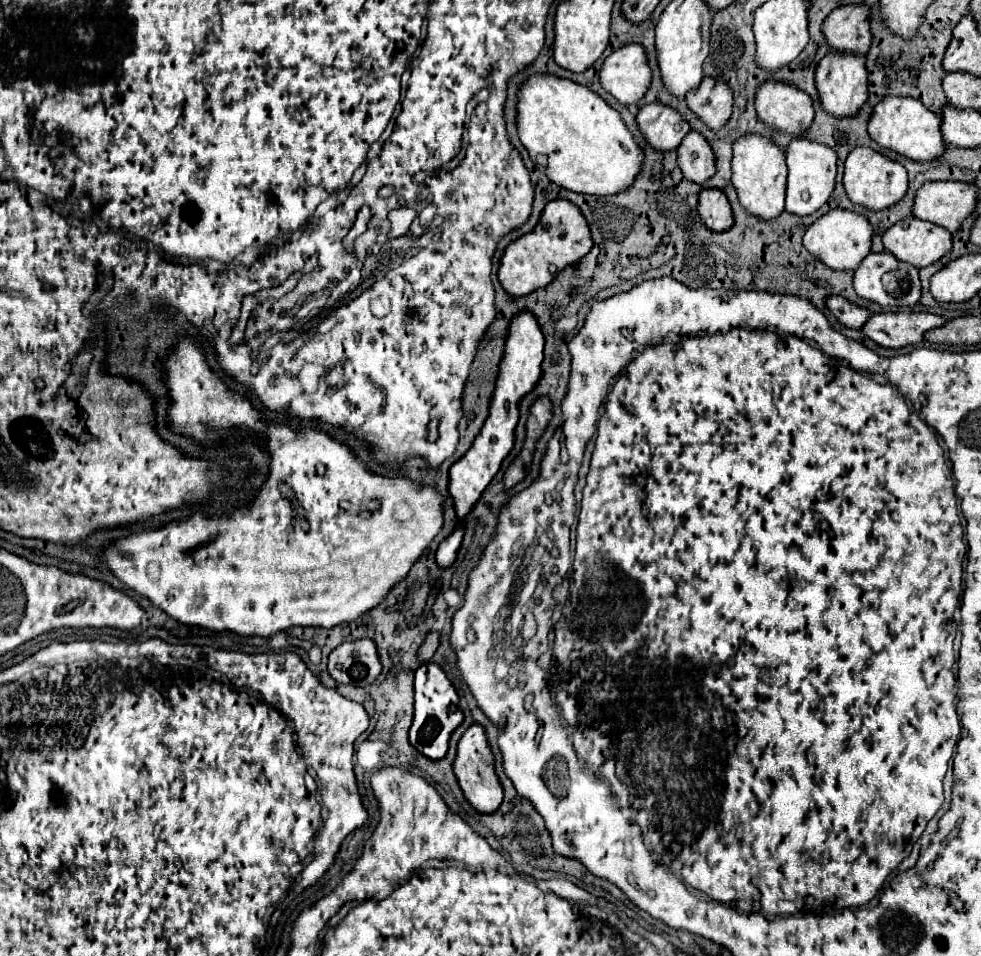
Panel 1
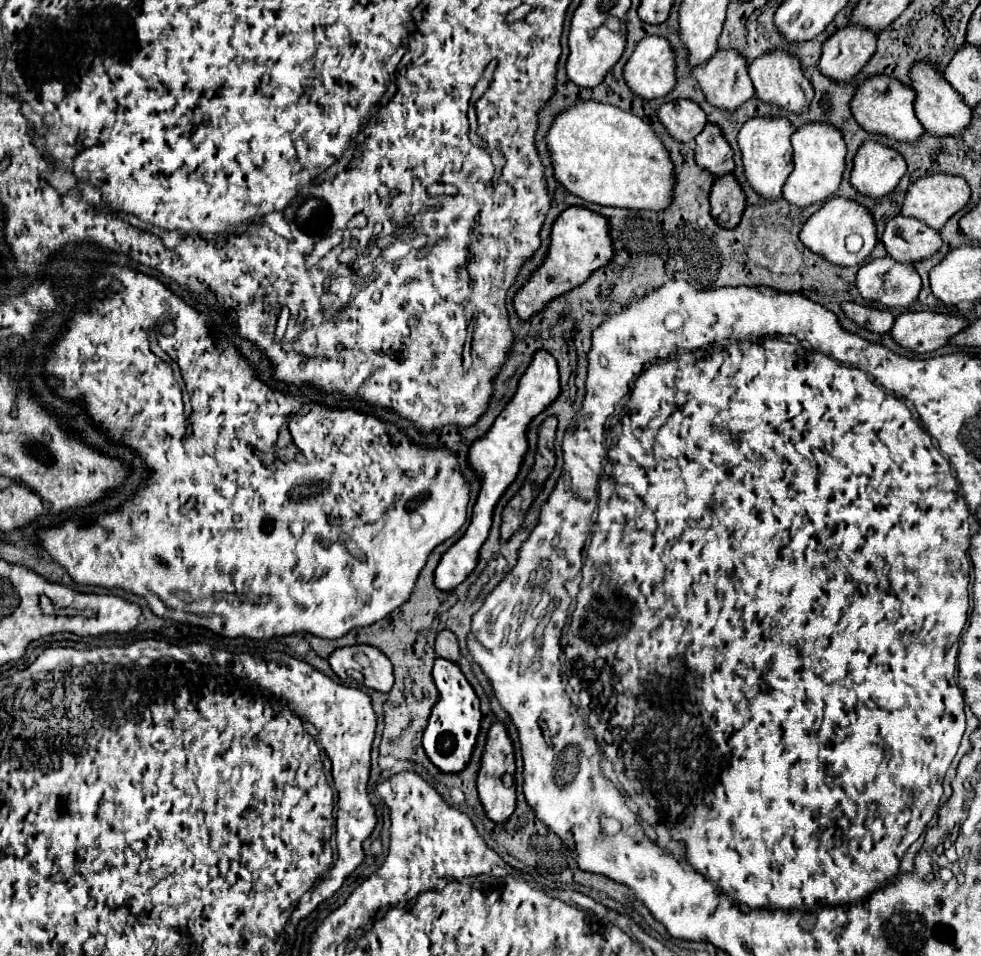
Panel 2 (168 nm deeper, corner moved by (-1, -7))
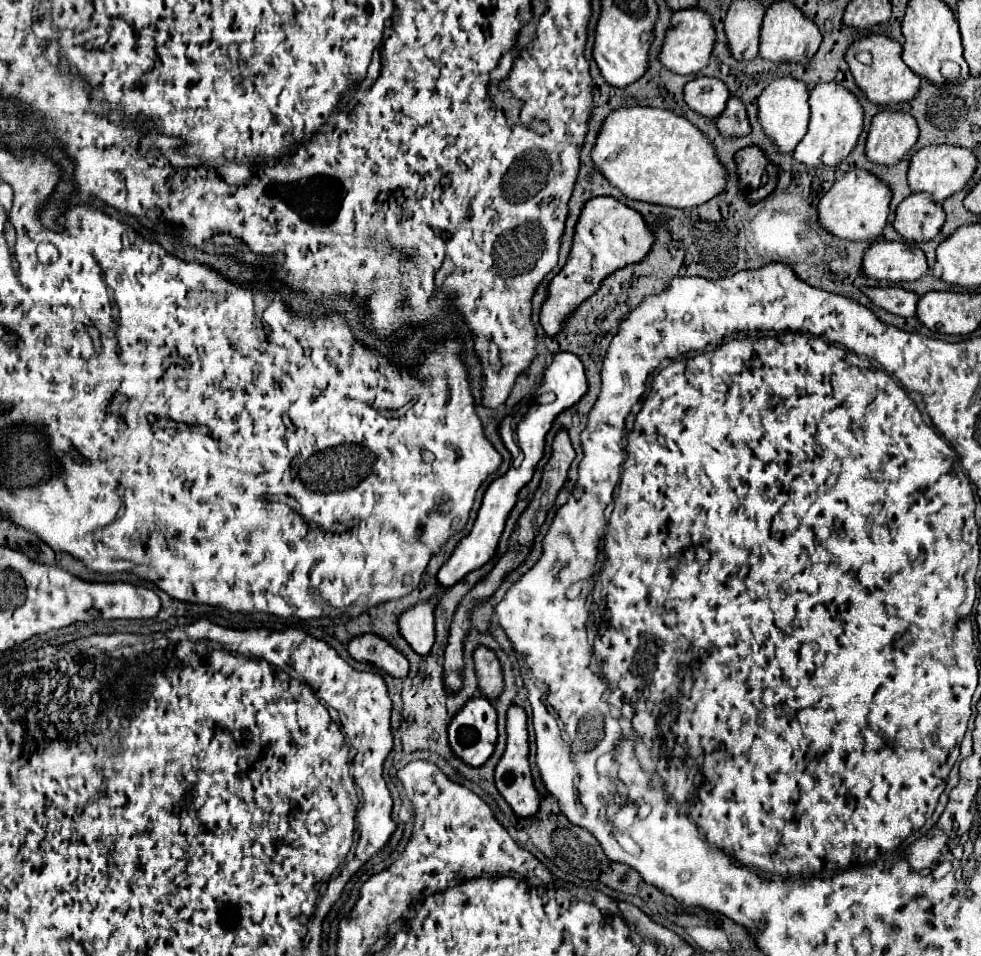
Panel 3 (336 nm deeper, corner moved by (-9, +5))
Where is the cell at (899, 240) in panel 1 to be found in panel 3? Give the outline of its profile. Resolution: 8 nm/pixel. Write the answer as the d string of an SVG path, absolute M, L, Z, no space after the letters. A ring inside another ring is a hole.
M912 193L896 209L894 227L908 241L930 241L944 225L942 205L932 201L928 193Z

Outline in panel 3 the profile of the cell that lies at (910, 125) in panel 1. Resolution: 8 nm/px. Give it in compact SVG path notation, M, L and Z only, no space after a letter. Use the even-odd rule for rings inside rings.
M868 35L858 41L854 41L846 51L846 63L858 83L858 87L866 93L866 97L872 103L888 105L888 103L904 103L916 97L916 91L920 87L920 77L902 61L902 45L886 35ZM858 51L868 51L872 55L872 63L864 65L856 59Z

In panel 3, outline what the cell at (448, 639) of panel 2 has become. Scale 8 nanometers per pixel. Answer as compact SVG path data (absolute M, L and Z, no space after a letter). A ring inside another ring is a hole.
M478 647L474 651L476 659L476 673L480 689L484 691L484 697L490 701L496 701L500 693L504 691L504 677L502 677L502 665L496 657L496 653L488 647Z

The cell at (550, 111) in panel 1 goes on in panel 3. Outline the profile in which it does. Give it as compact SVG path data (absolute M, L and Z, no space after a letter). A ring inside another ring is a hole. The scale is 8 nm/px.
M624 107L608 115L592 151L596 169L628 199L690 209L726 189L726 171L710 139L686 117L668 109Z

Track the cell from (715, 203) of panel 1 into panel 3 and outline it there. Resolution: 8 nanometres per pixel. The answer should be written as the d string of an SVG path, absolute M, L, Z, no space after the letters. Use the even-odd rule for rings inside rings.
M746 147L746 149L738 151L736 153L736 163L738 163L740 185L744 189L748 189L748 199L750 201L756 203L756 201L768 197L776 189L778 171L776 171L776 167L772 169L772 163L768 161L766 153L760 147ZM768 169L770 169L770 181L766 185L762 185L764 171L768 173Z

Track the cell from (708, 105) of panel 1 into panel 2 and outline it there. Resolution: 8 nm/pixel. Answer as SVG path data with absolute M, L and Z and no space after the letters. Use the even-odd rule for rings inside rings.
M718 51L716 57L696 69L692 77L698 81L706 101L726 113L738 109L754 95L746 59L736 55L736 51Z

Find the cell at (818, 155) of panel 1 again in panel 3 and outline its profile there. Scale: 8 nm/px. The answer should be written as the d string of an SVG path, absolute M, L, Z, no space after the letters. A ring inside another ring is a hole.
M826 81L818 83L810 91L810 123L806 135L800 139L800 143L794 149L794 159L804 163L806 167L836 167L848 157L848 153L854 149L858 135L862 131L864 121L864 109L858 103L856 95L850 93L846 87Z

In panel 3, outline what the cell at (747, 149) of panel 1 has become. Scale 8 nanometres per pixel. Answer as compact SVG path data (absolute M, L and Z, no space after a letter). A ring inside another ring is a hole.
M792 75L774 79L760 95L758 99L758 117L766 131L766 135L780 147L780 151L792 153L796 149L796 143L804 137L808 119L810 119L810 105L808 105L808 85L800 79L794 79Z

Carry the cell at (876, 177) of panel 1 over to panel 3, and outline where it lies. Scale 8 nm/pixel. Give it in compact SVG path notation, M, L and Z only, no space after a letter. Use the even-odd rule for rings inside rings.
M882 109L872 117L866 155L872 163L892 165L908 153L918 139L918 125L910 113Z

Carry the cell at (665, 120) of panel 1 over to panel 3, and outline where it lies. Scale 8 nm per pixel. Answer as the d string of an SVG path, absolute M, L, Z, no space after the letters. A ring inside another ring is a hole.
M694 77L684 87L688 107L704 117L718 117L730 97L728 87L716 77Z

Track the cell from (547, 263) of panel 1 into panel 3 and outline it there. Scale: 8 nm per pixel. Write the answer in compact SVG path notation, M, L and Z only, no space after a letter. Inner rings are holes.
M612 197L590 199L584 205L584 211L576 225L570 259L564 269L552 279L548 289L550 295L542 305L540 323L546 335L558 335L564 327L564 321L570 319L570 315L584 303L584 299L590 299L600 289L600 283L606 277L630 263L644 261L652 245L654 231L644 223L644 217L638 211Z

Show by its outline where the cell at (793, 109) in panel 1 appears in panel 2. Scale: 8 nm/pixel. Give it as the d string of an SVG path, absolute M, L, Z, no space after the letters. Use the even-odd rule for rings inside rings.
M772 51L772 55L758 57L750 65L748 73L750 73L750 79L754 83L756 97L762 103L776 105L776 107L780 107L784 111L790 111L790 113L802 113L802 111L808 109L808 105L814 99L814 89L812 89L810 81L804 77L798 59L788 55L788 53L784 53L784 51Z

